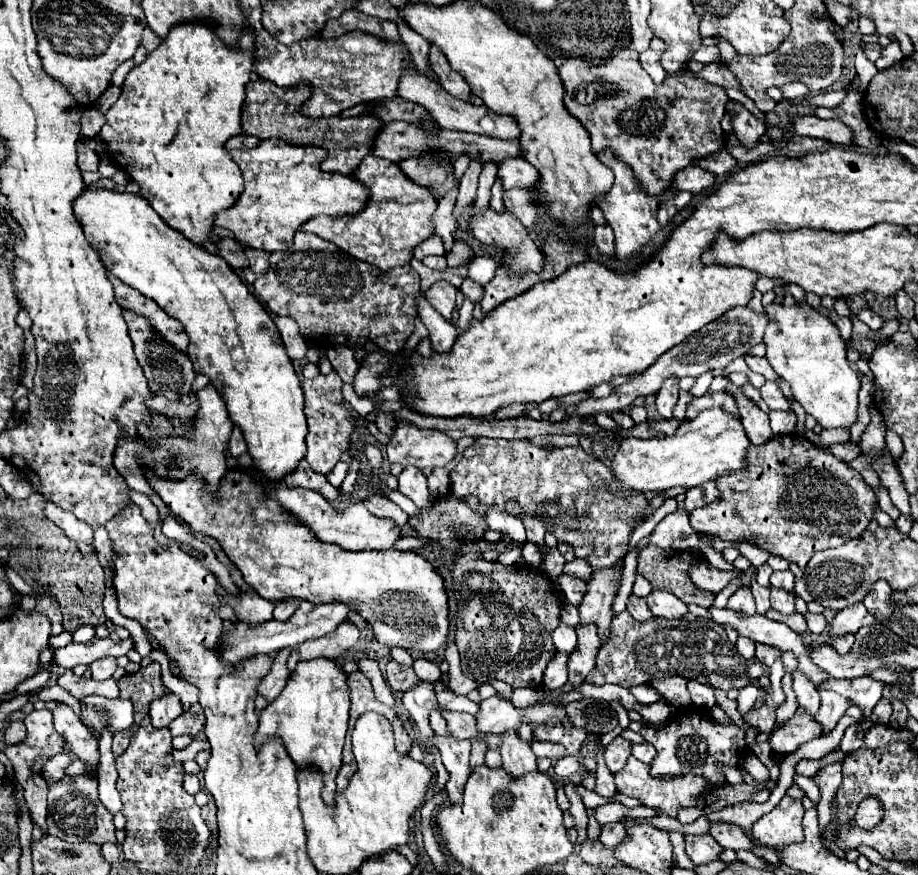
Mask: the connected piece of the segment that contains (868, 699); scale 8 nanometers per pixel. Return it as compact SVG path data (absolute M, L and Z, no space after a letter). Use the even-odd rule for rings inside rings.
M870 676L852 678L852 680L826 680L818 690L834 690L842 696L848 696L856 706L864 710L864 716L870 716L876 702L882 698L886 682L874 680Z

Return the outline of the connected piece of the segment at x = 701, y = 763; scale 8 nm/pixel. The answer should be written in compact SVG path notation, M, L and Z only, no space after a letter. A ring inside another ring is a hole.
M678 712L664 726L642 726L642 738L656 748L656 756L650 762L650 774L660 780L672 780L684 774L696 774L708 780L708 786L724 784L724 772L720 766L738 768L740 754L746 750L744 732L736 726L720 726L716 724L708 712Z

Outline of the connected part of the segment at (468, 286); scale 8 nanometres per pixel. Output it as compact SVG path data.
M464 278L460 290L462 290L462 294L464 294L472 304L478 304L478 302L482 300L482 296L484 296L484 286L478 284L478 282L474 282L474 280L470 280L470 278Z

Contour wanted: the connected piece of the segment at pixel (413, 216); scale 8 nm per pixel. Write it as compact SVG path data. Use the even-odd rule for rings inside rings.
M368 154L360 168L354 172L354 176L370 188L370 200L366 208L360 214L344 216L344 218L326 218L316 216L304 224L304 232L318 234L320 238L334 242L338 248L354 256L356 260L368 262L382 272L388 272L396 266L410 264L414 256L414 248L434 236L434 224L432 214L438 206L438 200L430 194L428 188L412 182L398 164L392 164L390 160L378 158Z

